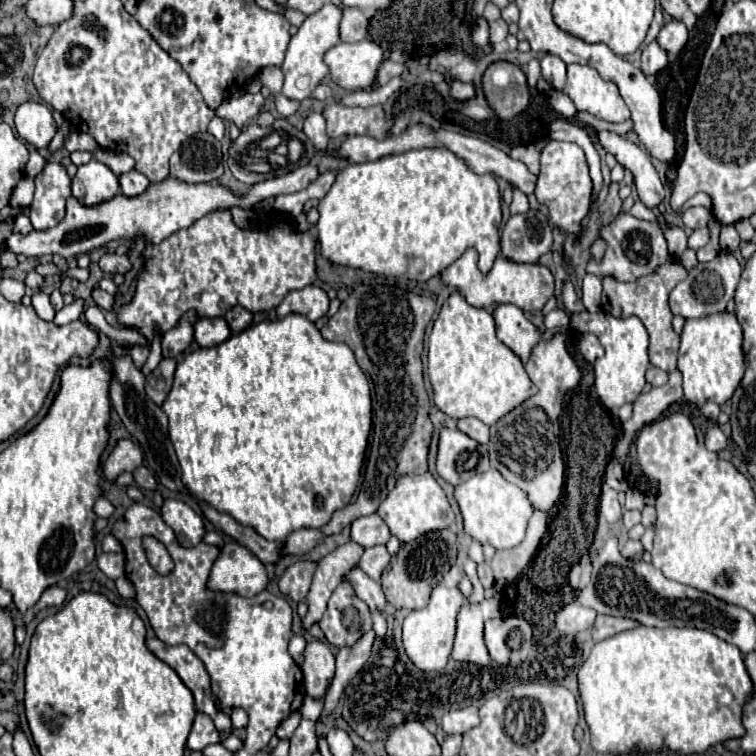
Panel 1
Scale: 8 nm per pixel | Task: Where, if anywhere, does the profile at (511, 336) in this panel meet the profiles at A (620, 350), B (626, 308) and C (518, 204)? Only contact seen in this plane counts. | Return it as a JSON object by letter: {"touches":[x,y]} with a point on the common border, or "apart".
{"A":"apart","B":"apart","C":"apart"}

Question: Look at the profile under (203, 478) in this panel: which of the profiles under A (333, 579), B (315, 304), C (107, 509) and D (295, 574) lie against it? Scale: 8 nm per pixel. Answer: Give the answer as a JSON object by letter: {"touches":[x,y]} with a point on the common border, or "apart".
{"A":"apart","B":{"touches":[299,314]},"C":"apart","D":"apart"}

